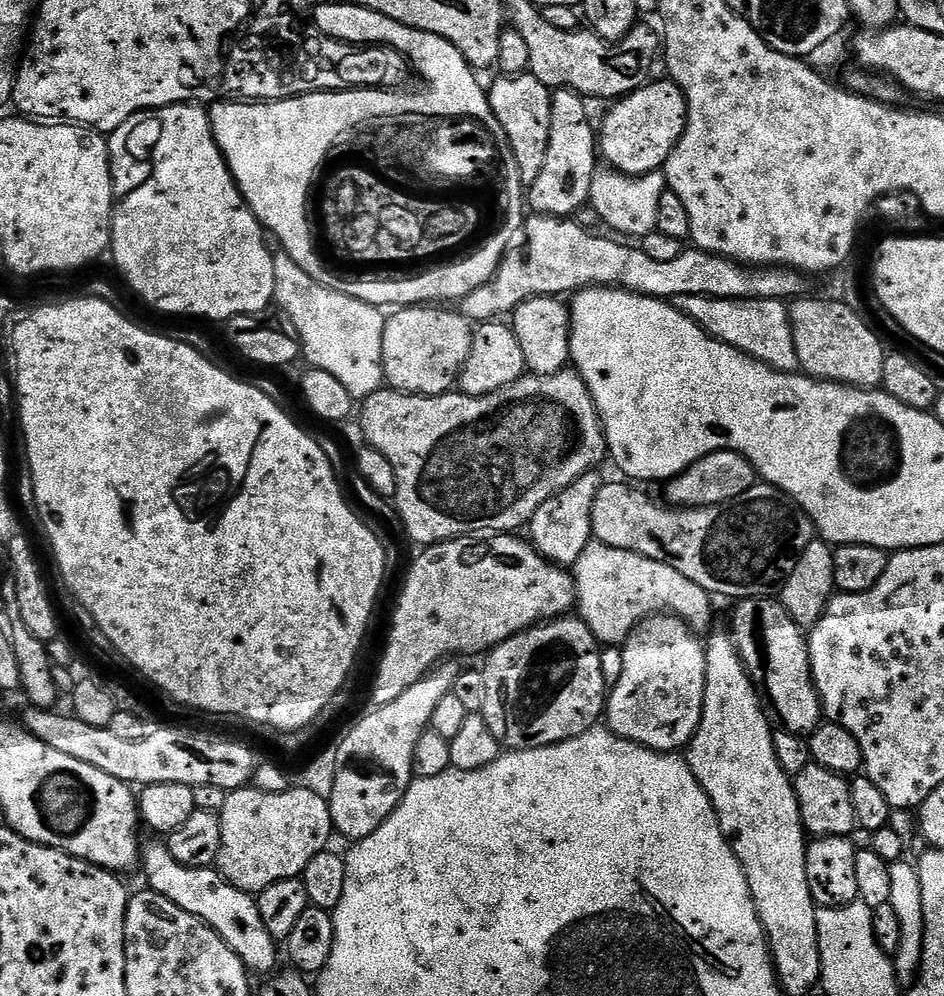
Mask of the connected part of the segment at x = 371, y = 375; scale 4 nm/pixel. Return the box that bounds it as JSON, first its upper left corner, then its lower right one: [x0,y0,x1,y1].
[272,251,385,402]

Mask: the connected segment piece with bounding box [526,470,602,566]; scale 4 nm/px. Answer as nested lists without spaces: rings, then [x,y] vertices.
[[[599,471],[586,472],[578,477],[570,486],[566,486],[556,496],[551,496],[532,515],[526,532],[530,537],[530,543],[540,555],[545,556],[551,564],[571,566],[578,562],[582,550],[586,550],[588,544],[593,543],[592,534],[592,510],[594,497],[592,496],[592,484],[601,484],[602,476]]]

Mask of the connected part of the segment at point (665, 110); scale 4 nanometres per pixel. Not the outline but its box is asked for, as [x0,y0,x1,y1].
[598,78,688,176]

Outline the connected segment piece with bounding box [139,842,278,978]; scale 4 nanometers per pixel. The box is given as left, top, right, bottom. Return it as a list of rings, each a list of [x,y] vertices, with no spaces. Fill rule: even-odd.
[[[167,843],[143,845],[139,863],[144,864],[144,876],[148,879],[147,887],[153,892],[162,894],[162,898],[170,898],[174,906],[186,910],[186,914],[194,914],[204,924],[209,924],[216,933],[242,958],[249,973],[267,977],[277,971],[276,948],[270,930],[262,922],[262,914],[258,914],[255,899],[249,893],[238,890],[215,867],[191,868],[182,866],[174,854],[170,854]]]

